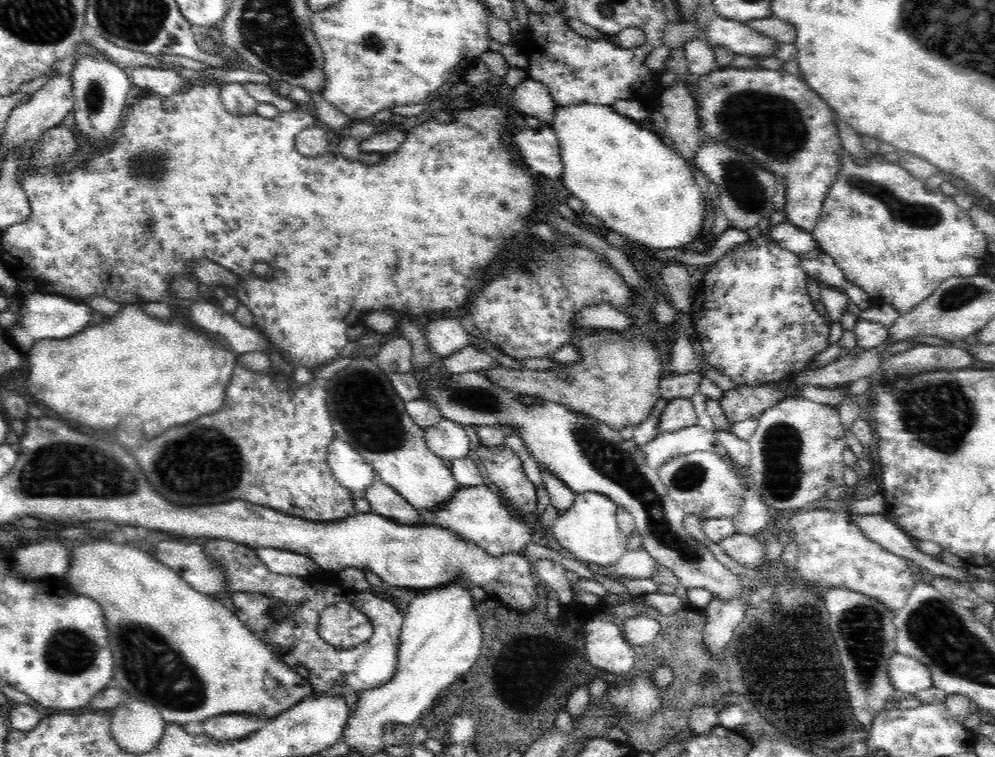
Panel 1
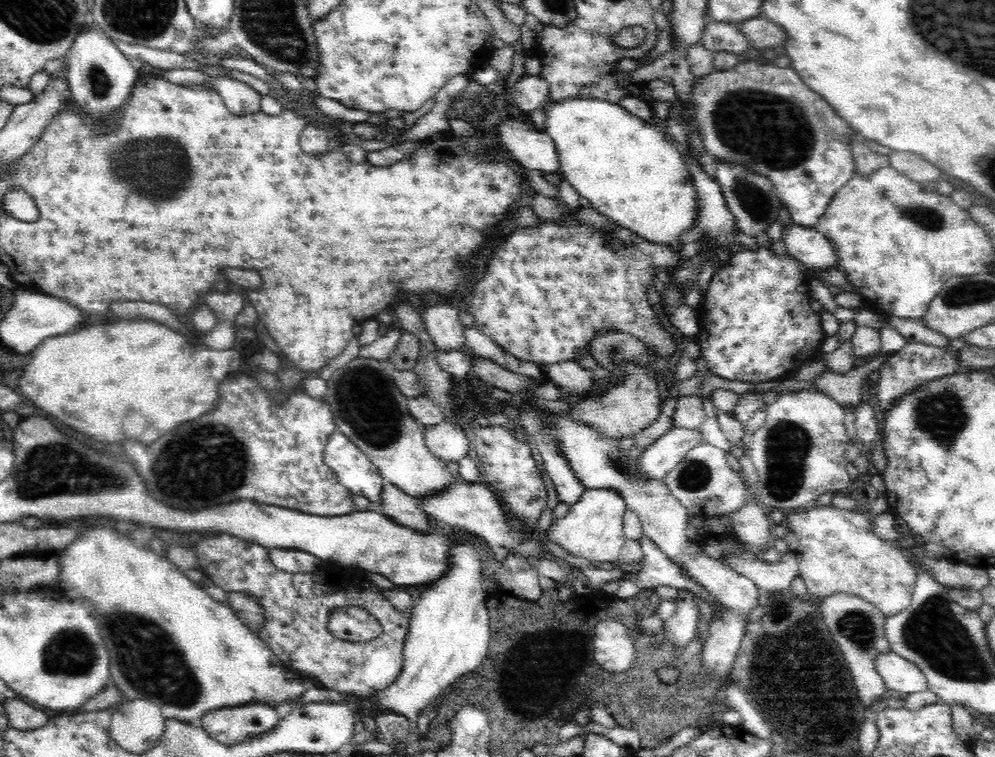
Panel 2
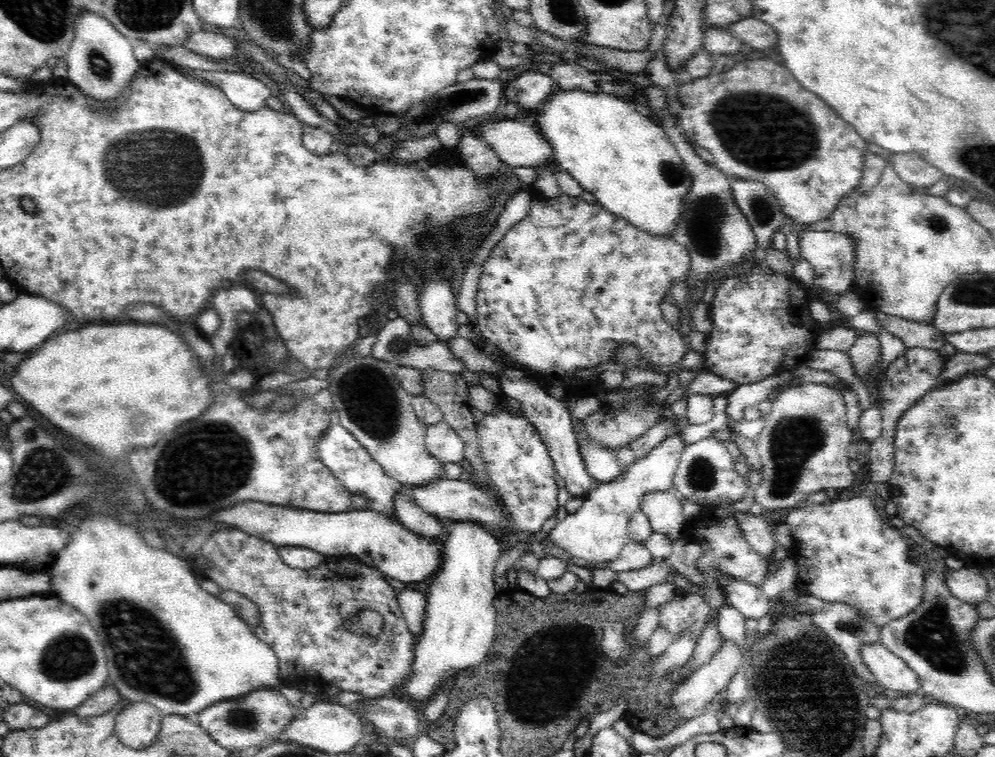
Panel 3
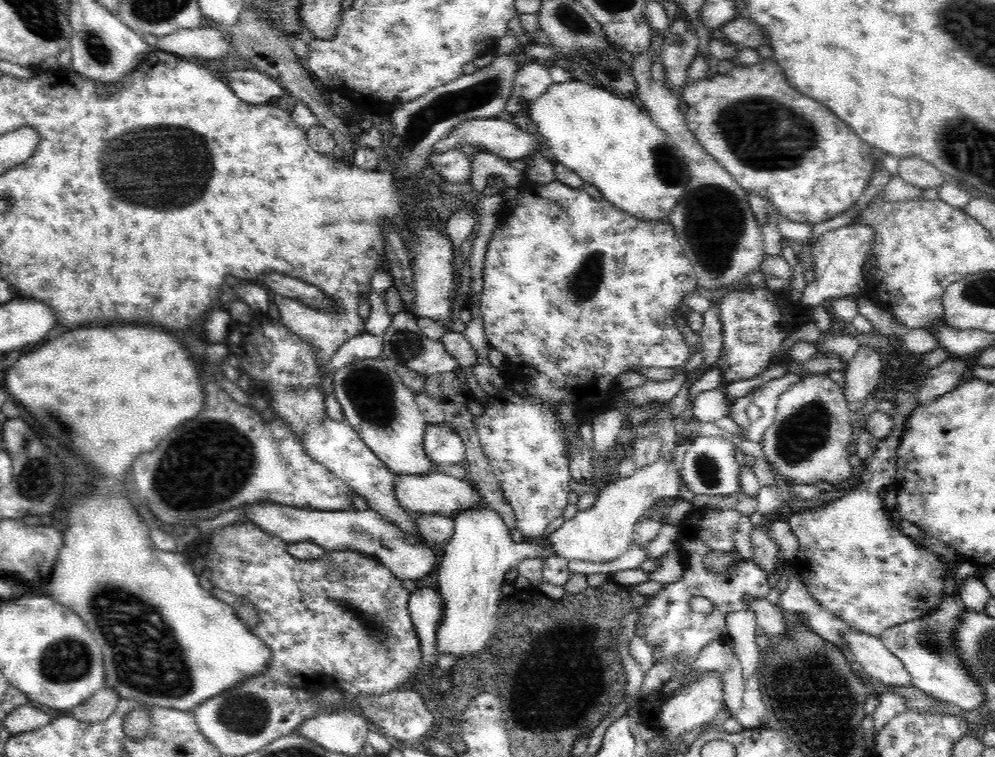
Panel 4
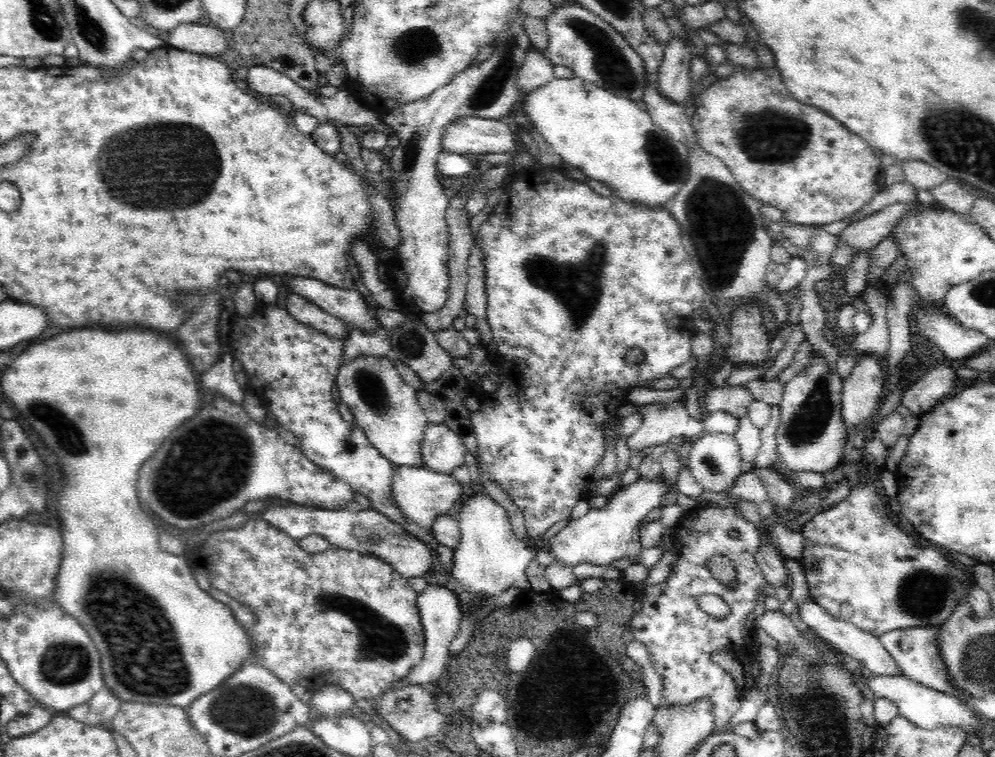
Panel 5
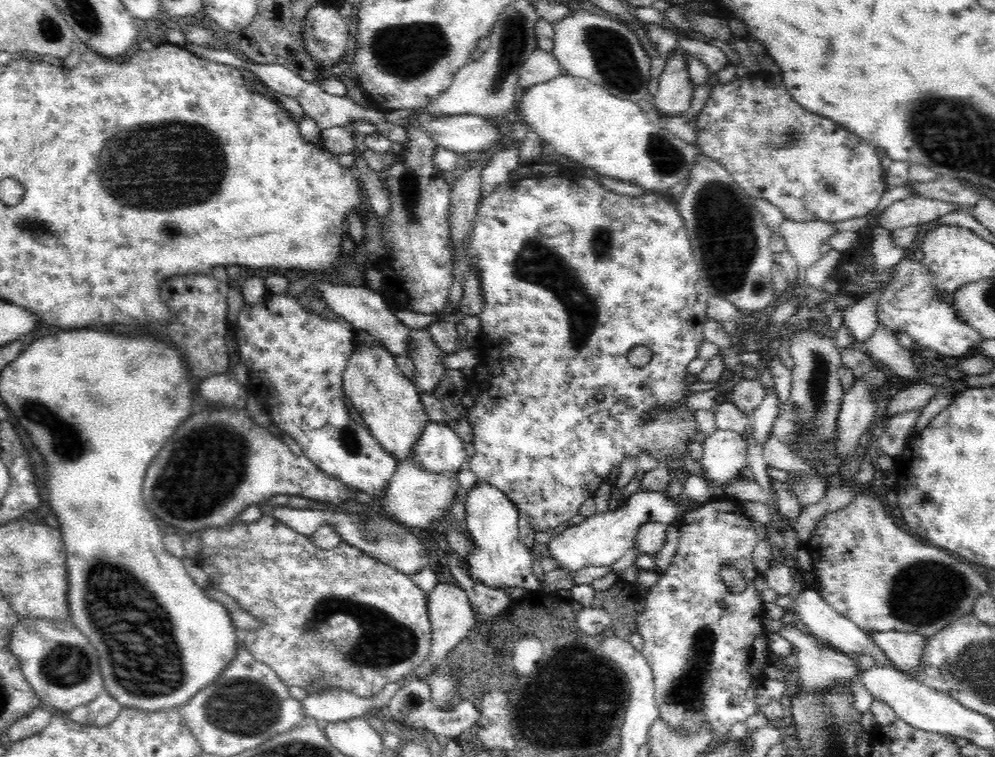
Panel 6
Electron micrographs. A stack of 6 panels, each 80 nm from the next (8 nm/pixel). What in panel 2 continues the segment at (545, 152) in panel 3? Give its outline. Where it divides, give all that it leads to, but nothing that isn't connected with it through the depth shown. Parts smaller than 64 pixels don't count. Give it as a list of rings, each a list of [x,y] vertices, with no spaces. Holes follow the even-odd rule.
[[[508,120],[495,128],[494,136],[500,148],[524,169],[559,174],[558,150],[545,130],[530,128],[522,120]]]

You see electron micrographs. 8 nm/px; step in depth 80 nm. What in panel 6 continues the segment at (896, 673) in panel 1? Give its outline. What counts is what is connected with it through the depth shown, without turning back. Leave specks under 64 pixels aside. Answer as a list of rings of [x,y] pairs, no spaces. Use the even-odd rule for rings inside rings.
[[[810,586],[806,589],[797,589],[792,596],[794,603],[792,609],[797,613],[799,621],[804,623],[809,629],[809,634],[814,635],[821,643],[825,643],[833,649],[840,651],[846,655],[867,655],[874,659],[876,666],[886,666],[892,663],[884,655],[884,651],[872,641],[870,635],[862,631],[854,622],[851,622],[848,618],[841,616],[838,612],[834,611],[824,599],[822,595],[818,593],[817,589],[813,589]]]

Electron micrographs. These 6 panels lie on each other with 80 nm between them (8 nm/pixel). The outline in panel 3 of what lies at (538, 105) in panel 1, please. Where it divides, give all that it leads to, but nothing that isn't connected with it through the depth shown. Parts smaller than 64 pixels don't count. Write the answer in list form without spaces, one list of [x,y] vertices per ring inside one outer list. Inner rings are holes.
[[[526,70],[513,80],[517,90],[518,106],[530,110],[530,114],[538,108],[542,100],[548,98],[554,90],[554,79],[550,75],[537,70]]]

